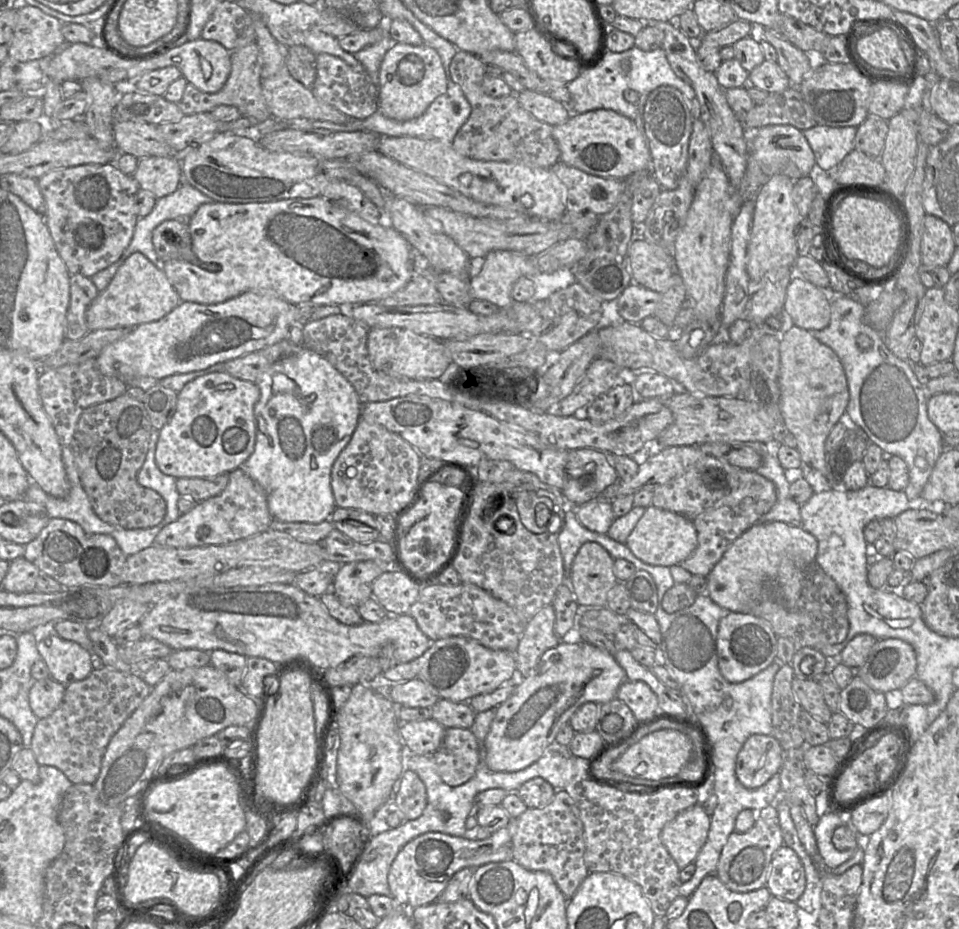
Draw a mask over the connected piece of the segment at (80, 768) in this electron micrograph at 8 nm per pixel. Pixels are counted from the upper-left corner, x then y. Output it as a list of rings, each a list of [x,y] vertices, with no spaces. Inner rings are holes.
[[[97,665],[87,678],[67,685],[60,706],[50,716],[38,720],[31,742],[37,762],[39,765],[58,768],[73,784],[94,784],[100,774],[102,759],[111,738],[150,692],[151,687],[136,671],[124,673]]]

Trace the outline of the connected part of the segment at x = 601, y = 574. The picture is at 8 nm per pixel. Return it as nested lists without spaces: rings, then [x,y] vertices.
[[[586,542],[582,544],[574,558],[570,580],[578,605],[605,607],[608,592],[618,581],[614,574],[614,559],[600,544]]]

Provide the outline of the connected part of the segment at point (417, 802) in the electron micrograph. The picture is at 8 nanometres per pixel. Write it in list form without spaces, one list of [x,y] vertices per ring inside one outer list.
[[[408,769],[401,779],[396,795],[397,810],[404,815],[404,821],[418,818],[427,805],[426,787],[419,776]]]

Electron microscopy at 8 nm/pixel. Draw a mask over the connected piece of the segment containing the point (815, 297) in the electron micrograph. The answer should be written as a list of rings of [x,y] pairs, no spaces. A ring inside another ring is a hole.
[[[795,274],[787,286],[783,312],[796,327],[822,330],[830,322],[830,301],[822,289]]]

